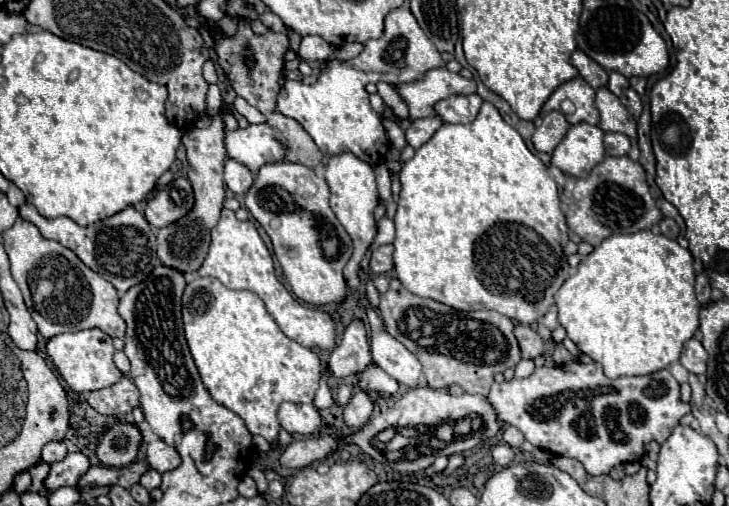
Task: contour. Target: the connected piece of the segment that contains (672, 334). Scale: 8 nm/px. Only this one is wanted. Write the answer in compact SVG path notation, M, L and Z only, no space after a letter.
M638 231L632 235L612 235L606 241L602 241L602 245L598 245L588 257L584 257L576 269L576 273L572 277L568 277L564 281L564 285L558 289L558 293L554 295L556 305L558 305L558 323L566 329L568 337L574 341L574 345L586 353L588 357L592 357L594 361L598 361L604 367L606 377L610 379L618 379L624 375L648 375L660 369L666 369L670 363L678 361L682 345L696 333L698 329L698 299L694 297L694 267L692 267L692 255L688 249L682 249L674 239L668 239L664 235L654 235L652 231Z

